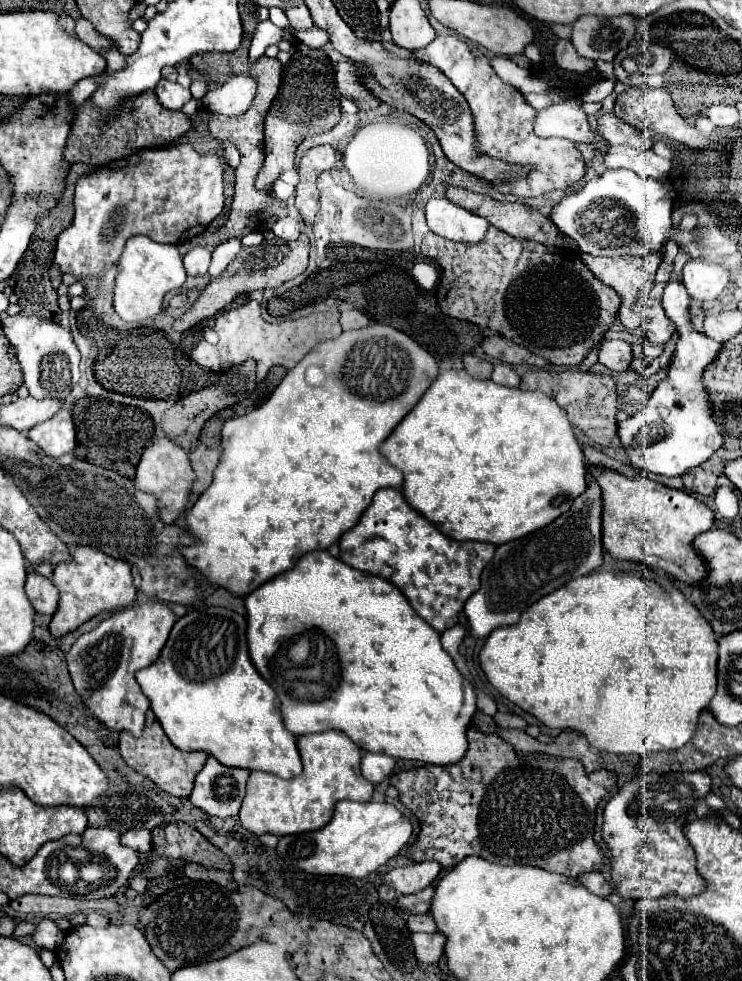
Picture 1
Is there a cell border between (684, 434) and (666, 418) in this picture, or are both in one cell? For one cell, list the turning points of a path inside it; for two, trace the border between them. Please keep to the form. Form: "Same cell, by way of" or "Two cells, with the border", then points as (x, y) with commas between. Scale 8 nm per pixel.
Same cell, by way of (675, 425)

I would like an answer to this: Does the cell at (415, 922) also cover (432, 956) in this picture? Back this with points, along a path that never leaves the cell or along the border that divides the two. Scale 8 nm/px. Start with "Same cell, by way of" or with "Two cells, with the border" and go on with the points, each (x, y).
Two cells, with the border (411, 934), (417, 932), (434, 934), (438, 932)

